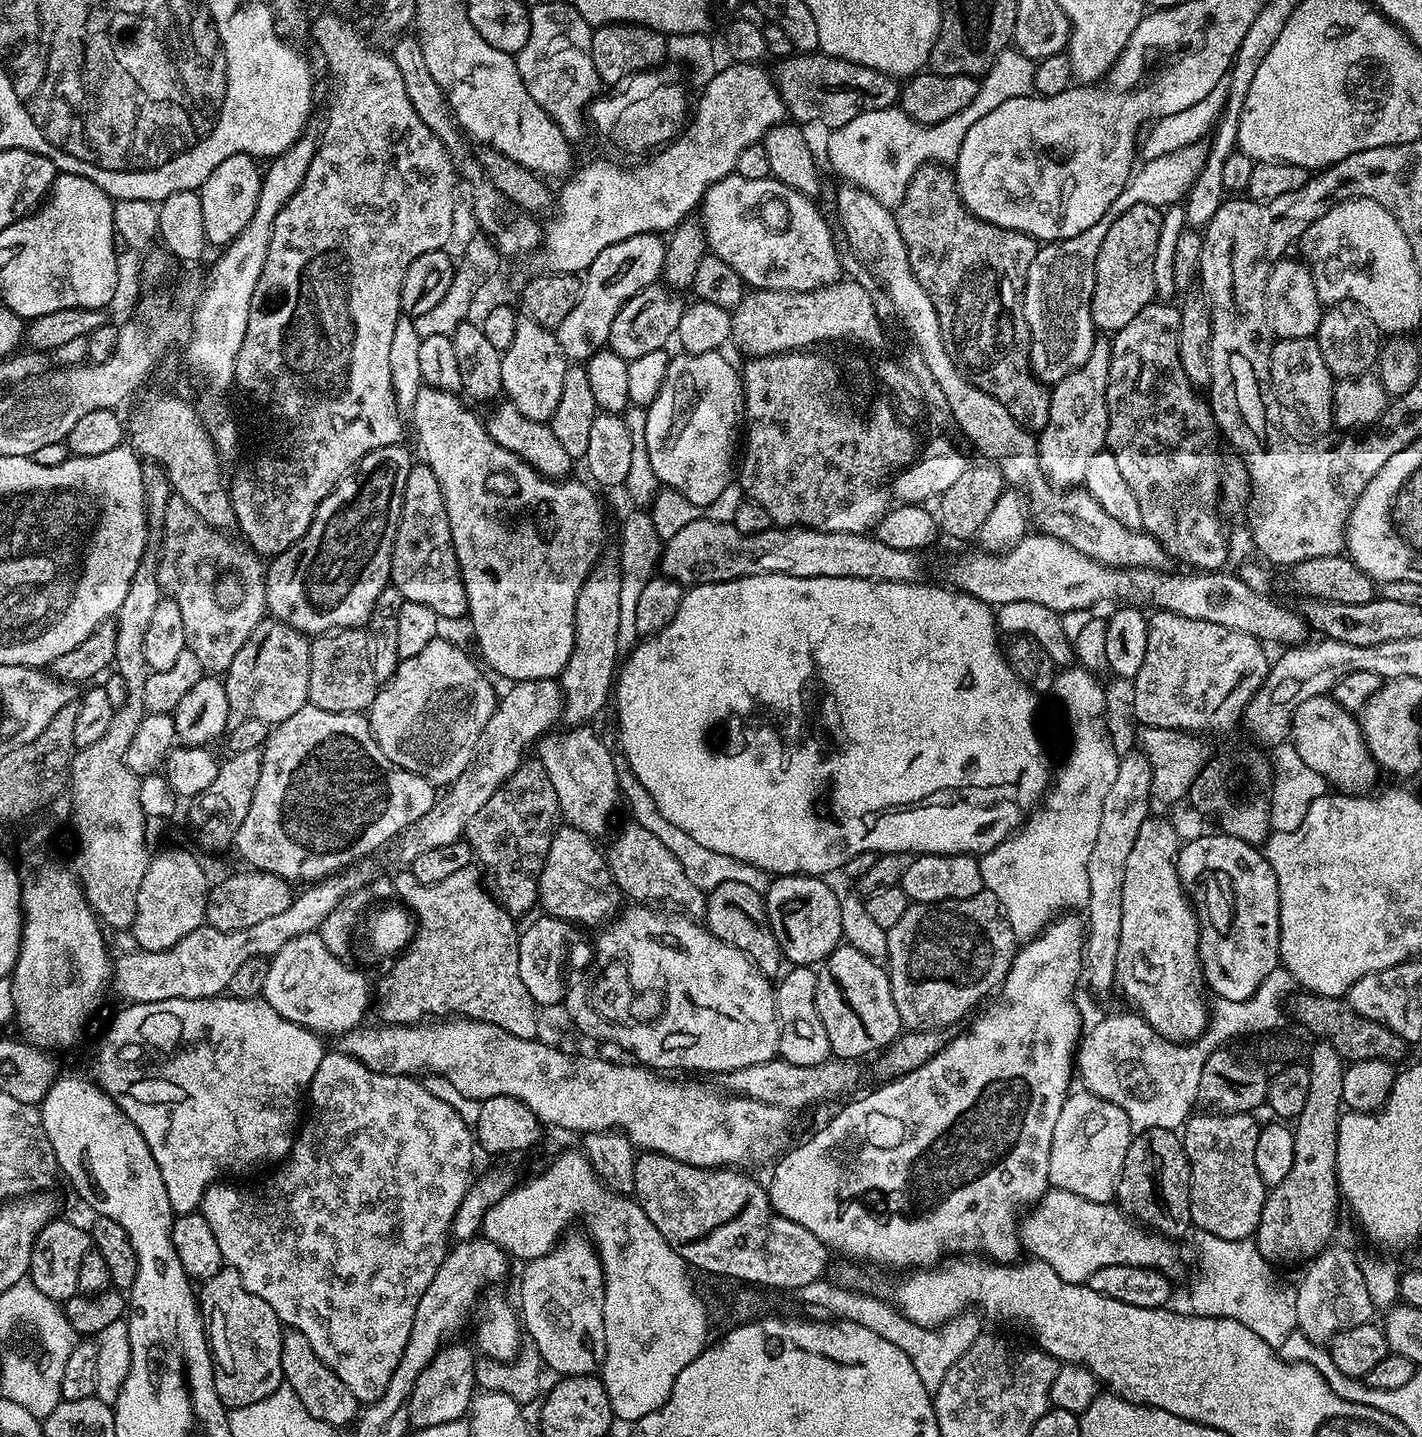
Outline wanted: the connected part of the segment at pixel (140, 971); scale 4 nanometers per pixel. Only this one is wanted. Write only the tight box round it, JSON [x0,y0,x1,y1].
[110,862,372,1004]

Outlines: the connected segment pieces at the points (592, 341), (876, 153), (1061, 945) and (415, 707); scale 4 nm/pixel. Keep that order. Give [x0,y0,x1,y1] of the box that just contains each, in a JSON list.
[[554,232,665,362],[827,52,1035,209],[766,915,1086,1270],[366,638,498,786]]

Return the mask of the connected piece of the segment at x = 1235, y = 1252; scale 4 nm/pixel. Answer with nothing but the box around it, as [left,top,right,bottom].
[1188,1231,1297,1350]

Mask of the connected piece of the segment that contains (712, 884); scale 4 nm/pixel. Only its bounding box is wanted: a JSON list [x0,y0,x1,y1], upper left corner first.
[612,750,770,894]

